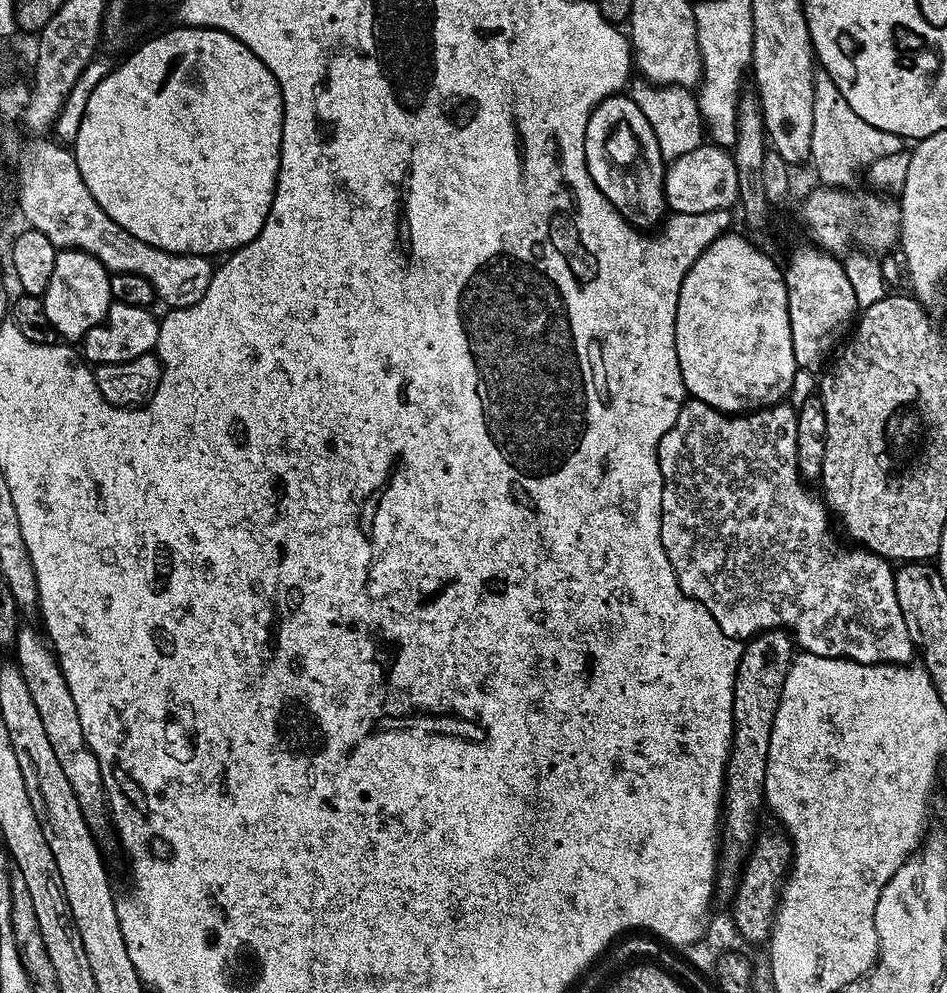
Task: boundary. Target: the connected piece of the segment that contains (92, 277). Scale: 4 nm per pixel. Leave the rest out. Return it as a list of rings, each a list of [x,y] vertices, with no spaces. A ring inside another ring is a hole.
[[[66,248],[57,251],[54,275],[50,277],[50,286],[46,286],[42,299],[46,318],[50,318],[50,326],[54,326],[57,337],[64,342],[83,341],[87,332],[104,321],[108,308],[114,303],[110,294],[110,273],[98,258],[82,250]]]

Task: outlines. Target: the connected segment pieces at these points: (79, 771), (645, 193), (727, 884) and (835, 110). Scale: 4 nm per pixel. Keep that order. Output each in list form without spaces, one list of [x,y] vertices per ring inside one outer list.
[[[24,626],[16,633],[14,662],[20,668],[22,678],[26,678],[26,686],[30,690],[30,696],[34,698],[34,704],[38,706],[42,726],[46,726],[46,738],[50,738],[50,746],[54,746],[54,754],[58,754],[62,774],[70,778],[70,786],[78,798],[78,806],[88,827],[98,830],[103,826],[104,815],[108,812],[108,804],[104,801],[105,769],[88,748],[88,743],[84,741],[82,722],[78,718],[78,710],[74,706],[74,698],[68,689],[64,671],[60,668],[60,661],[50,647],[49,641],[39,631],[37,632]]]
[[[631,95],[607,96],[596,105],[586,126],[584,153],[590,178],[594,186],[598,186],[601,197],[607,200],[608,205],[614,206],[614,210],[618,210],[618,214],[622,214],[632,227],[648,230],[665,219],[666,161],[660,153],[658,138],[654,138],[654,126],[646,122],[646,114],[642,114]]]
[[[769,630],[766,632],[757,632],[755,636],[751,637],[743,645],[742,651],[740,653],[740,664],[736,667],[736,681],[732,687],[732,751],[728,753],[728,763],[726,765],[726,779],[724,781],[724,794],[722,797],[722,847],[718,852],[718,871],[714,876],[714,888],[717,893],[720,892],[725,898],[731,898],[736,895],[736,886],[740,882],[740,873],[746,863],[746,851],[744,852],[744,847],[748,844],[748,838],[751,836],[752,831],[756,828],[756,811],[759,810],[760,804],[762,808],[762,793],[764,790],[764,771],[768,765],[768,735],[772,729],[772,723],[774,722],[774,714],[778,710],[778,702],[780,701],[780,692],[784,689],[784,673],[788,670],[788,665],[790,663],[790,655],[788,656],[788,651],[793,651],[794,641],[787,631],[784,630]]]
[[[816,73],[814,96],[814,129],[809,159],[817,170],[821,185],[834,188],[853,187],[861,170],[863,173],[874,161],[896,154],[904,148],[903,137],[878,130],[855,114],[829,75]]]

